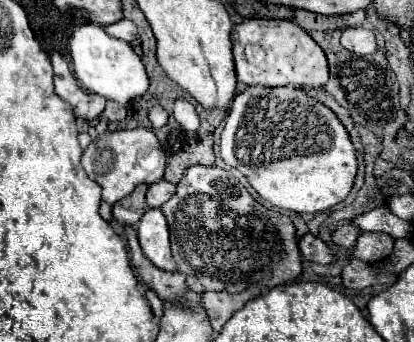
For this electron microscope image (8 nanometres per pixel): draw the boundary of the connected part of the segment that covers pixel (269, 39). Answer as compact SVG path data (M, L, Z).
M244 19L232 27L232 53L236 77L244 85L262 87L298 87L320 89L328 83L328 63L322 47L292 21L280 19Z

